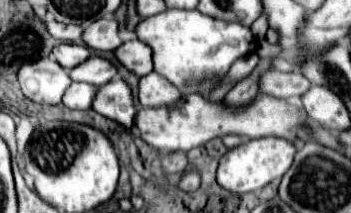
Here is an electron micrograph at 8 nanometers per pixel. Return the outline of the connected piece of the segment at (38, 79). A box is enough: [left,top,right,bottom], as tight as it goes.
[19,57,71,105]

